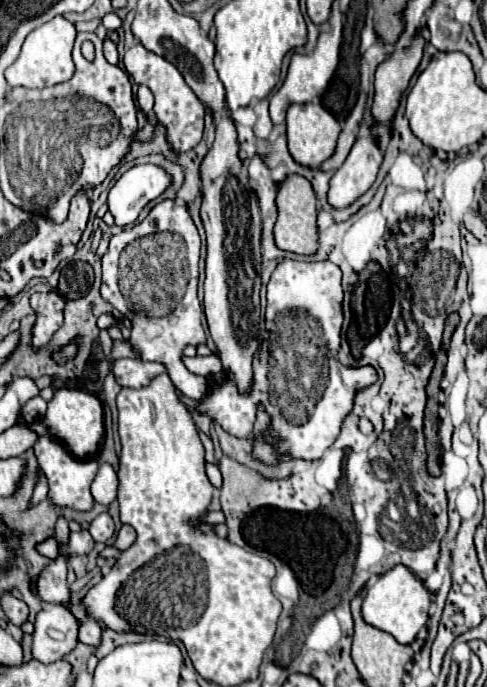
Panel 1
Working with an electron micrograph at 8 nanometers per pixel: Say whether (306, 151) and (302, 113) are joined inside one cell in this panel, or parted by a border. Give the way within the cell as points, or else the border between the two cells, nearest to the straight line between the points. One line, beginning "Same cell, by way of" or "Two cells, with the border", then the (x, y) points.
Same cell, by way of (307, 148)

